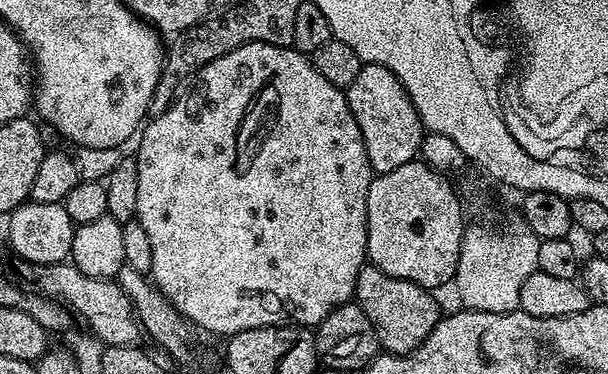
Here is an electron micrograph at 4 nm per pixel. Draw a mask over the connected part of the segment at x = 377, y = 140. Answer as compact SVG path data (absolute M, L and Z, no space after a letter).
M364 63L353 85L345 88L345 94L349 109L361 129L365 153L375 175L389 173L400 165L412 162L420 154L425 128L401 81L397 81L385 65Z

